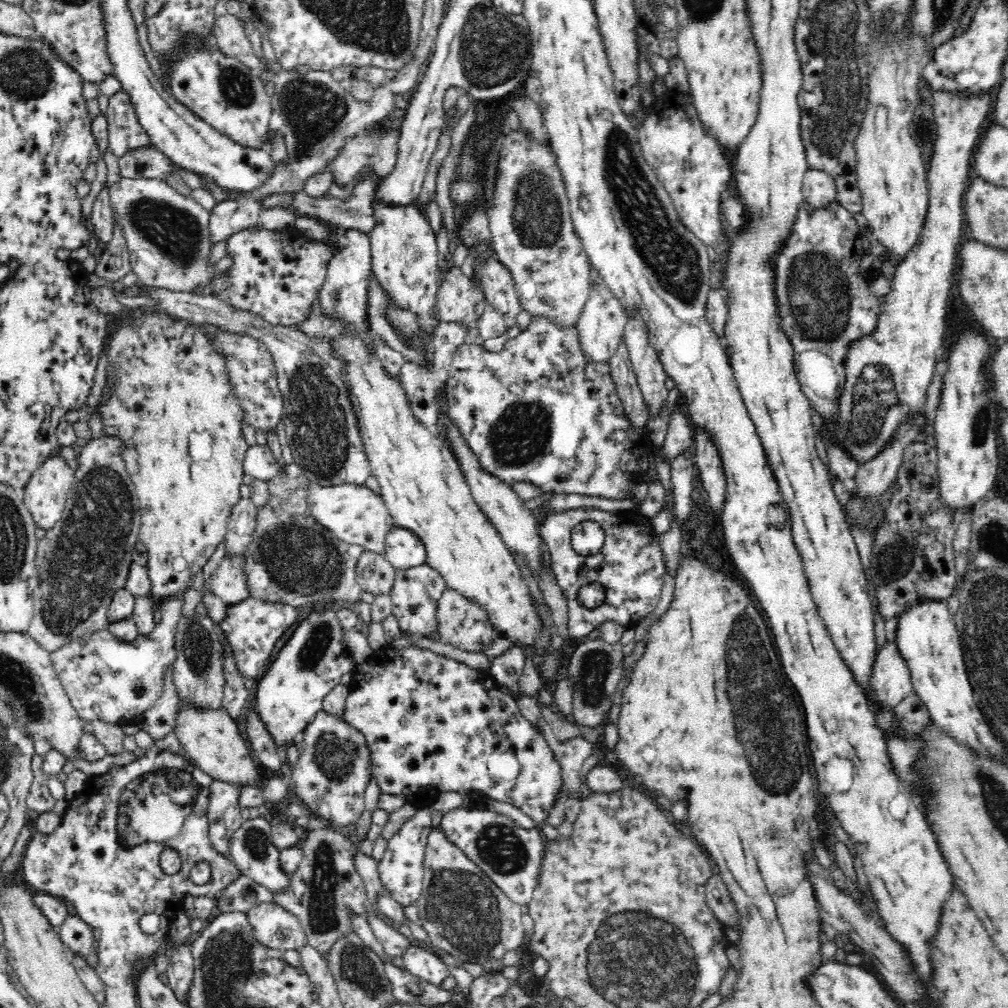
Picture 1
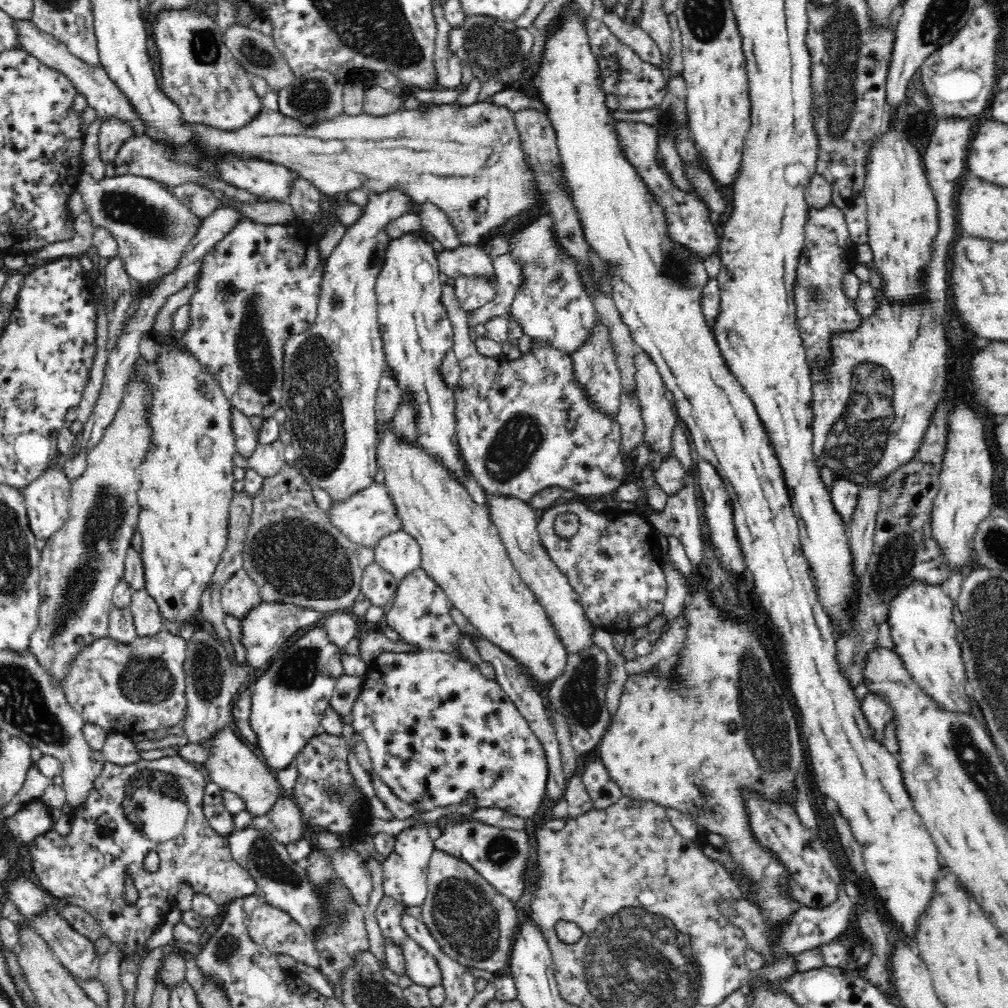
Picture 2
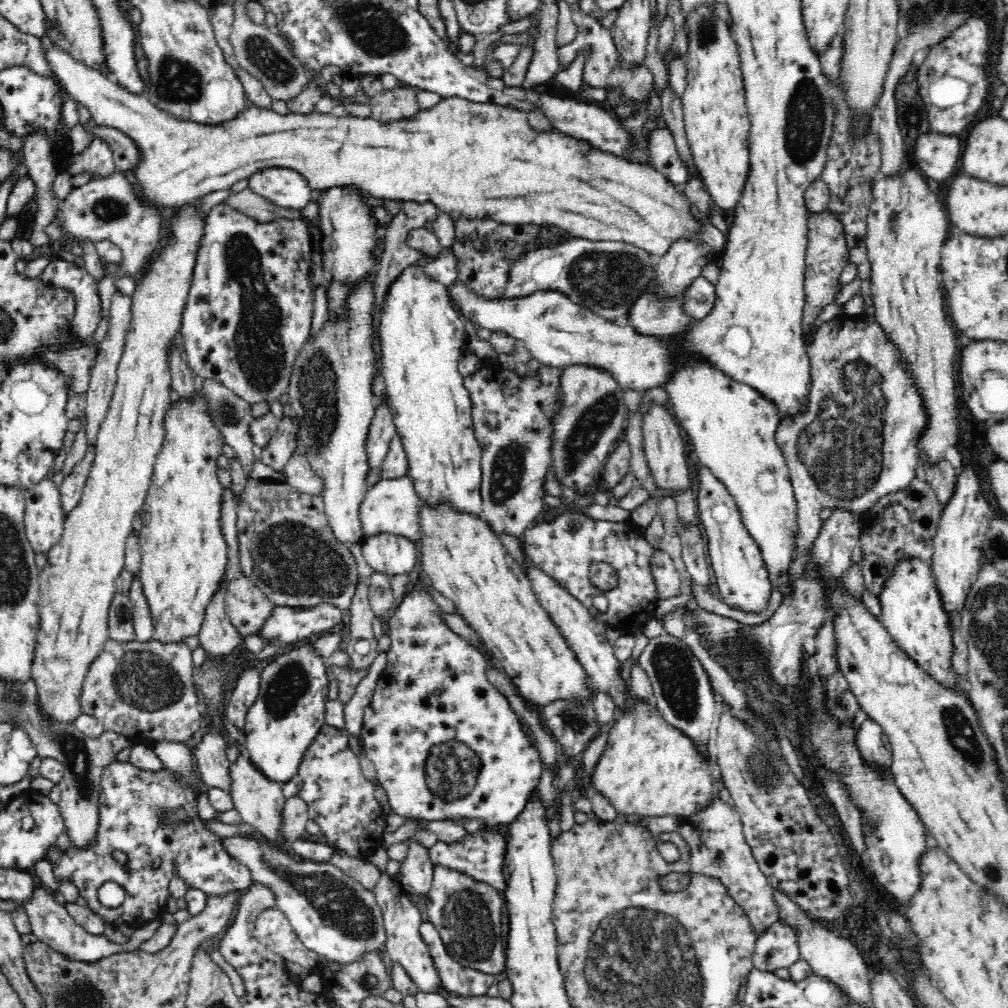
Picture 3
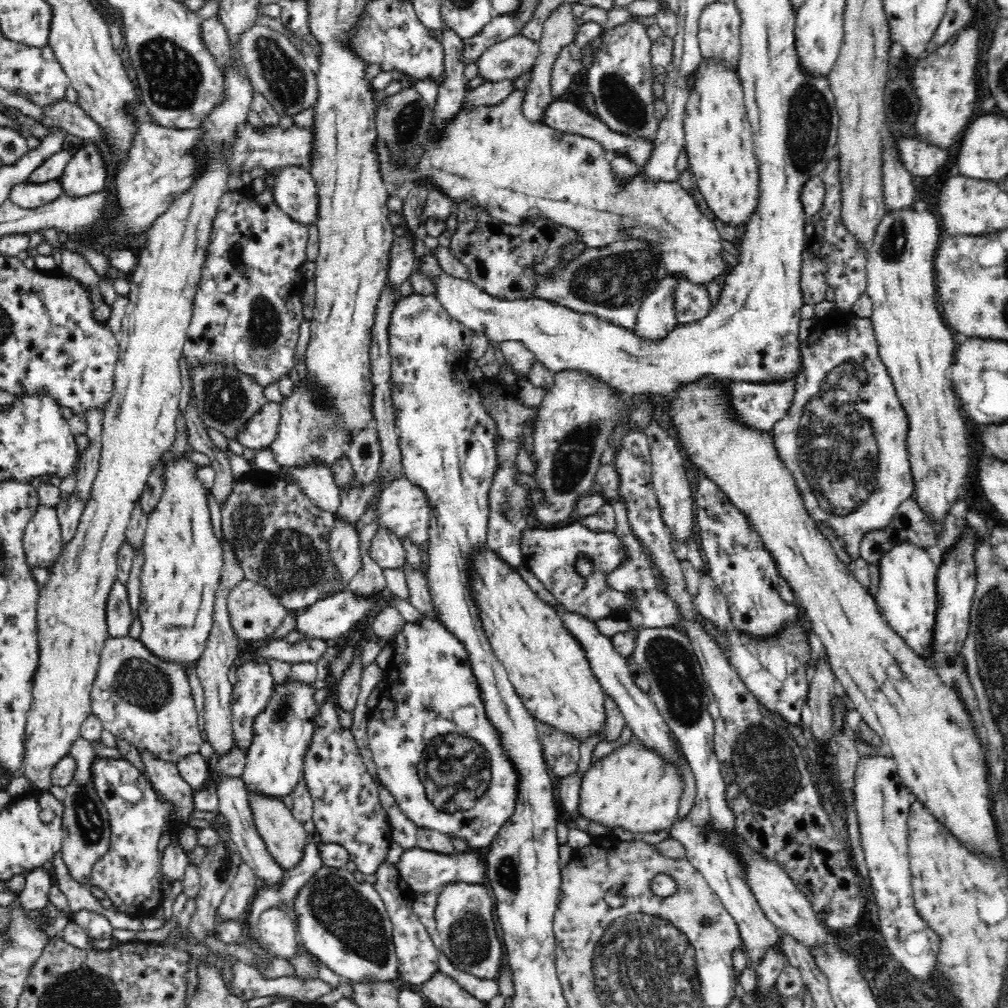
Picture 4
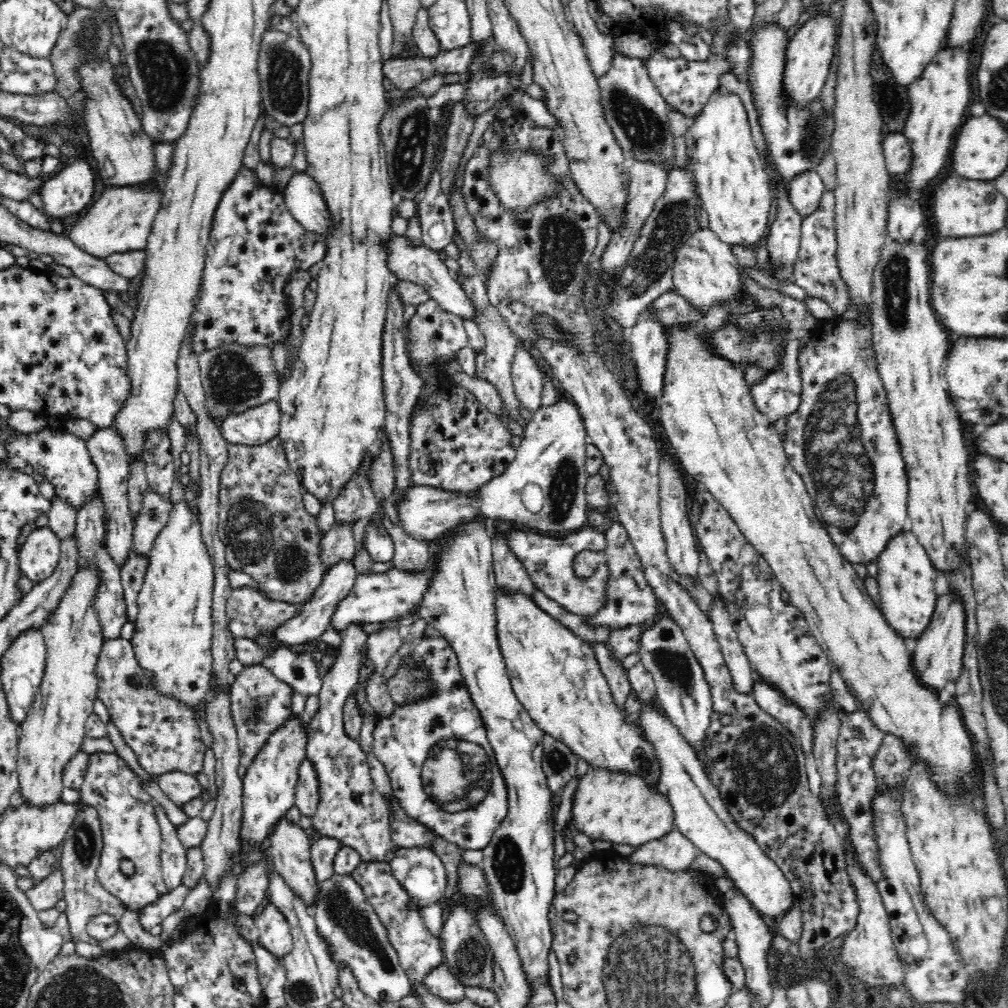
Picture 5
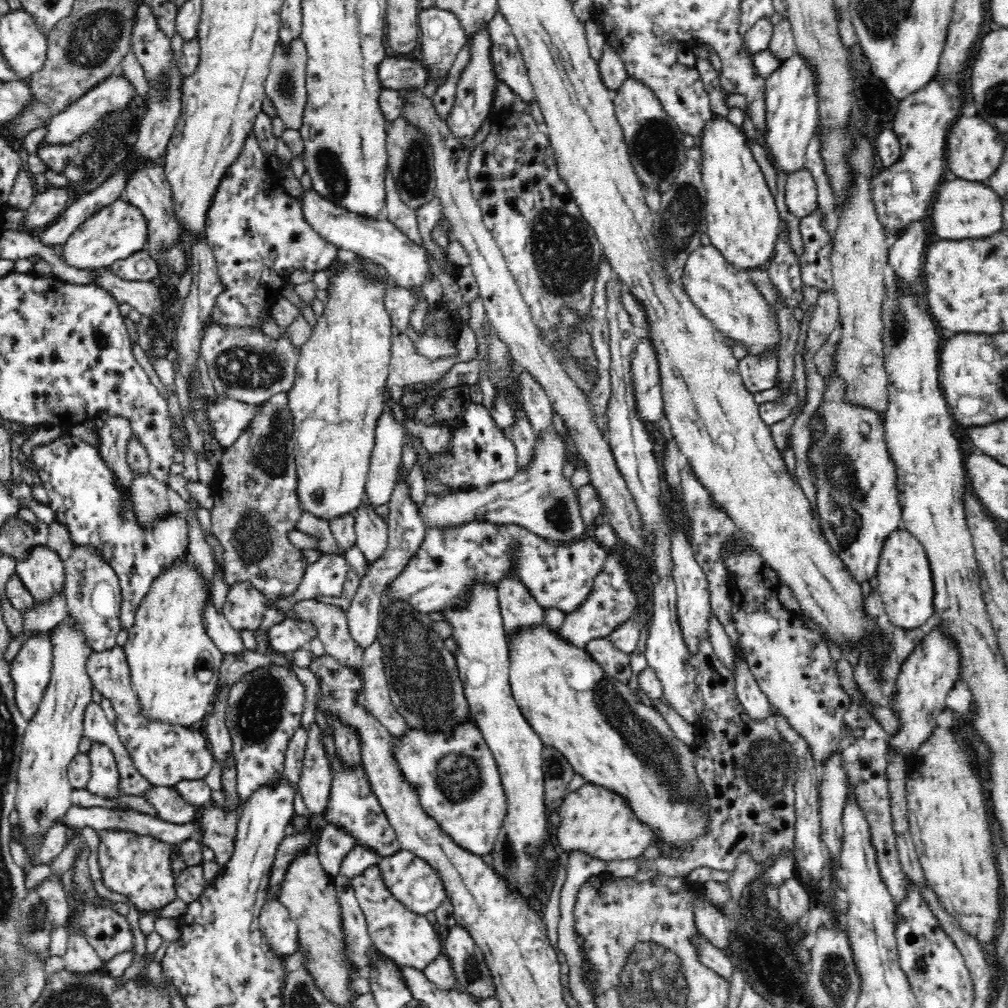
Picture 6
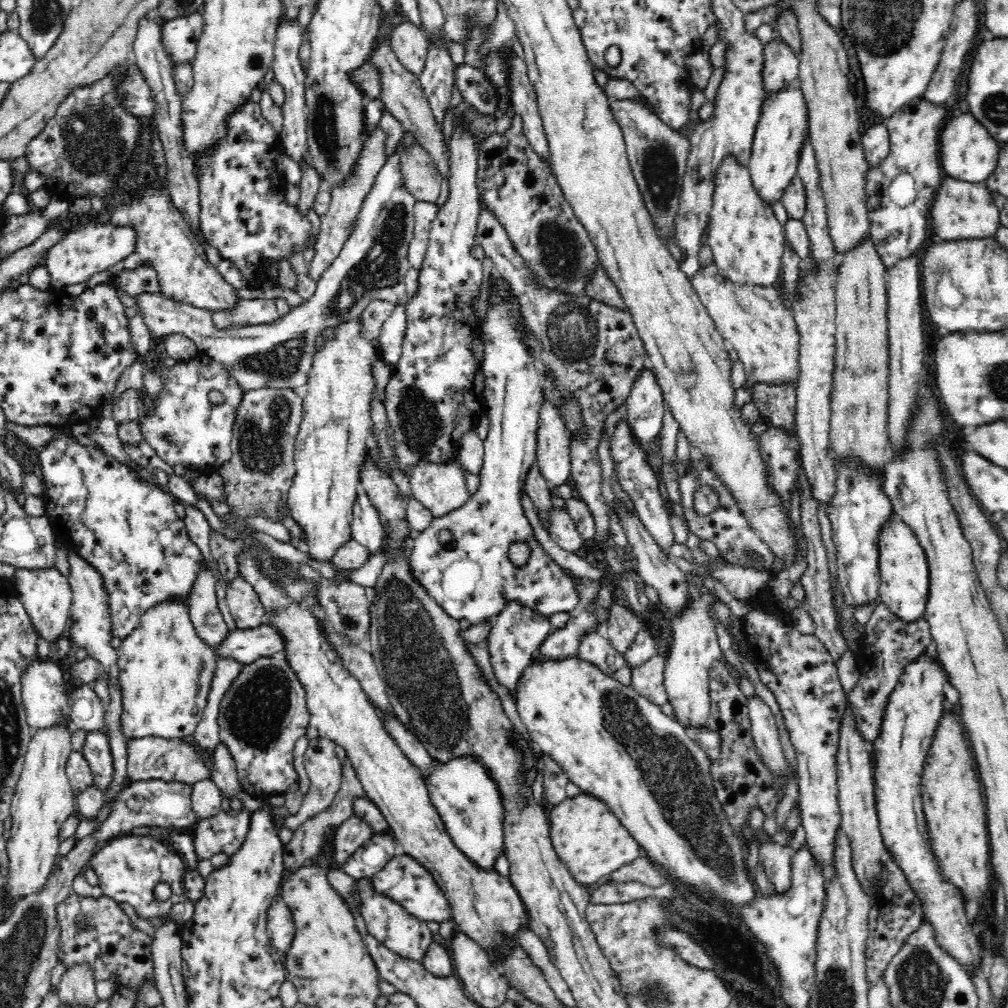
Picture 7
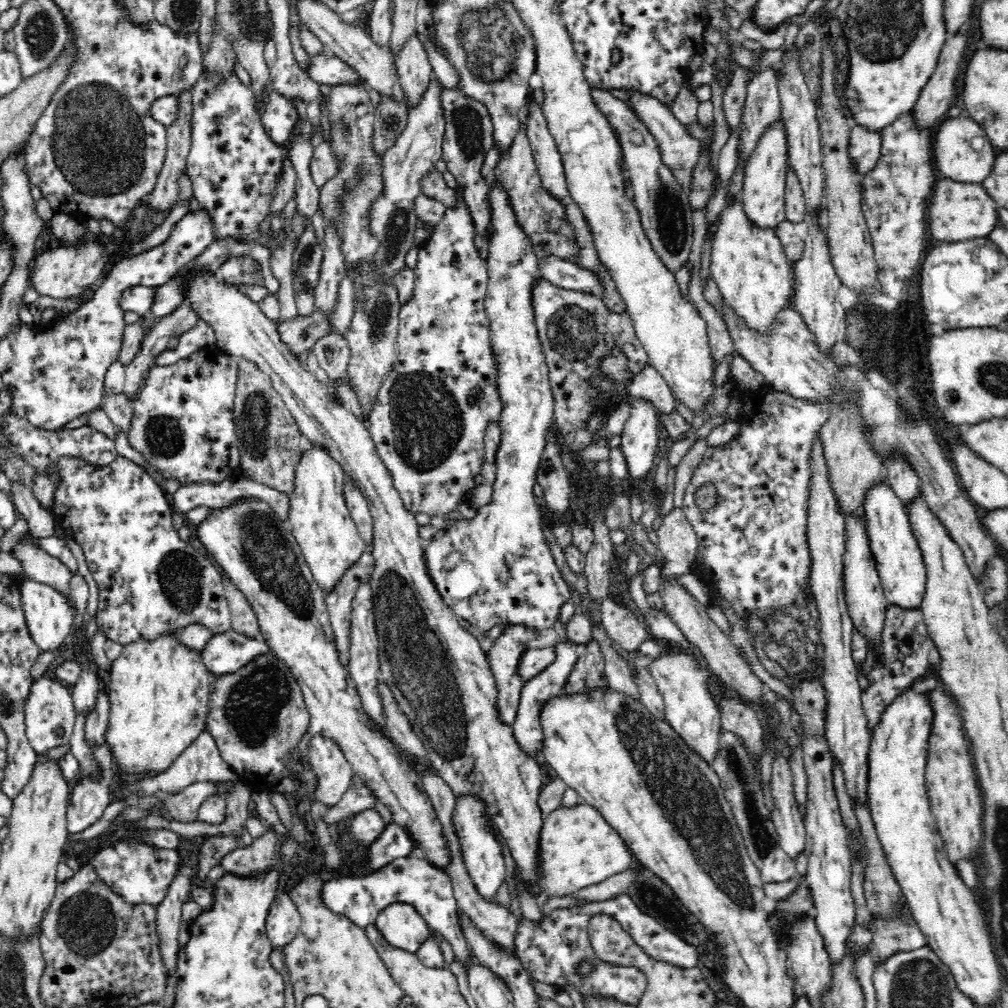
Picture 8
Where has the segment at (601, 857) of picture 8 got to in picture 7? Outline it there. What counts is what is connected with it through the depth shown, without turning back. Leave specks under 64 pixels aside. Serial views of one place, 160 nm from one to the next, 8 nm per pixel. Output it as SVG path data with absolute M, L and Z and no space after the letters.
M582 791L573 798L566 797L552 806L549 815L550 837L558 857L566 863L574 879L594 886L604 875L610 875L621 866L644 856L641 844L622 825L616 813L604 800Z

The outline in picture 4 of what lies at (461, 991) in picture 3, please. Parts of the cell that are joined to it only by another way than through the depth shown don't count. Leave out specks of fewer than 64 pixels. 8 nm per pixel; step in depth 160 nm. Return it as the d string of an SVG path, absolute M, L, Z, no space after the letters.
M442 952L438 953L439 971L448 975L457 982L464 990L472 996L488 1002L496 993L499 992L497 979L480 978L472 973L455 967L450 959Z

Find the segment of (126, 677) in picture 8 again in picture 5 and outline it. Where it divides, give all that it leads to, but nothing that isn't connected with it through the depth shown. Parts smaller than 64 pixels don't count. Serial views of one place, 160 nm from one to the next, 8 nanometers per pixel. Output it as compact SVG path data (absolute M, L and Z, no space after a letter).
M182 498L171 502L168 520L154 539L144 582L137 598L139 609L135 619L136 633L131 639L136 658L158 681L158 689L167 696L183 700L197 710L203 704L213 670L211 646L213 642L213 599L215 590L215 567L202 538L202 523L199 511L194 511L190 501Z

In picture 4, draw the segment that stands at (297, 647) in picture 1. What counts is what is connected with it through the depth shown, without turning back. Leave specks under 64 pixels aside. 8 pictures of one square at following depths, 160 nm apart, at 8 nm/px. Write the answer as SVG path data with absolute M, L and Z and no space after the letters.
M294 672L286 682L274 683L266 708L251 720L253 735L245 752L246 762L242 774L248 790L284 798L296 788L303 777L304 758L312 744L314 724L321 712L316 692L314 683L298 679Z

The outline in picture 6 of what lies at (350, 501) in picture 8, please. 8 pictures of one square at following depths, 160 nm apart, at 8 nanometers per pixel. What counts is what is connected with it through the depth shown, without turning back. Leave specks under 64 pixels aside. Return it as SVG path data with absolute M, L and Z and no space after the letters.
M362 503L357 509L354 524L355 545L368 562L378 561L388 546L387 523L376 513L372 504Z

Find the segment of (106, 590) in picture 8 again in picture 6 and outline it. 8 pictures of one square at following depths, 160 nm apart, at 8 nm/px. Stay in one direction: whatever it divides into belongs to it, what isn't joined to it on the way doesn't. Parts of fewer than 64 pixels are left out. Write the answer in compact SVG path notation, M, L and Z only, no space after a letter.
M78 431L65 432L56 439L35 446L33 461L37 471L38 482L48 491L49 505L58 521L66 524L66 528L72 535L72 540L78 545L96 545L100 547L105 562L108 562L120 580L122 590L121 624L123 628L130 629L134 625L134 617L138 606L148 592L154 578L166 570L168 564L172 564L177 555L188 550L188 527L182 515L172 514L160 522L154 524L154 528L143 530L140 528L131 512L131 495L118 490L113 483L112 471L104 464L97 448L86 441Z

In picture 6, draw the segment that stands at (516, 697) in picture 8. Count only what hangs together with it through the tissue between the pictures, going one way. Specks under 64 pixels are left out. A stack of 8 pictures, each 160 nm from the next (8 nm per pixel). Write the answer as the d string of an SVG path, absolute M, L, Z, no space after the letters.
M510 567L510 572L498 580L497 586L507 636L516 628L544 623L544 608L517 575L518 572Z

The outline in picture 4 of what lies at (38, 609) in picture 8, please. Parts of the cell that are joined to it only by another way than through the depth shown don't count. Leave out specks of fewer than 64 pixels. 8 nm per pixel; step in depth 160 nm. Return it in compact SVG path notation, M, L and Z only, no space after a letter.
M38 503L23 534L24 552L31 569L40 567L48 570L56 562L63 547L61 534L55 507Z

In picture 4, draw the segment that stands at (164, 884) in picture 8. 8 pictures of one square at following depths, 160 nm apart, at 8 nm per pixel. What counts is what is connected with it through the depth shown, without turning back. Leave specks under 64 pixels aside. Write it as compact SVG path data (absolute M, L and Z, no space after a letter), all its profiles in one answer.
M98 758L92 764L92 775L94 775L94 786L98 790L98 795L100 795L100 799L102 799L106 810L109 812L111 844L108 852L92 865L84 886L86 888L96 886L96 888L104 890L104 894L107 895L104 898L98 898L98 900L108 910L126 914L128 918L154 917L160 908L165 908L165 905L168 904L162 896L158 844L160 844L160 840L166 832L177 832L179 834L182 831L182 824L176 820L177 804L170 799L166 799L154 787L150 779L126 759Z

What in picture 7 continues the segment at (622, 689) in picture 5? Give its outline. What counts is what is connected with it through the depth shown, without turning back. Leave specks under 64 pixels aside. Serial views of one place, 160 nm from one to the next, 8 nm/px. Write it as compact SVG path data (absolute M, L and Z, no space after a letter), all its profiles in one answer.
M596 633L585 636L578 648L578 656L599 666L606 674L614 674L627 666L625 653L618 652L606 638Z

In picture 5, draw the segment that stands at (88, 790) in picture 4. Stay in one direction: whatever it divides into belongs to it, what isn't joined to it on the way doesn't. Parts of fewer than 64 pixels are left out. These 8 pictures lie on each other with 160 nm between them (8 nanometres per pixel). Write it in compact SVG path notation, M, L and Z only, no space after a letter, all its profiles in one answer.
M78 799L75 802L75 815L71 825L66 831L63 844L58 852L58 868L63 876L63 893L66 900L66 910L70 931L74 942L93 942L87 933L87 922L90 917L99 914L109 914L116 919L122 916L126 910L123 902L114 895L103 889L97 874L98 865L103 852L104 839L102 836L102 825L100 815L92 804Z

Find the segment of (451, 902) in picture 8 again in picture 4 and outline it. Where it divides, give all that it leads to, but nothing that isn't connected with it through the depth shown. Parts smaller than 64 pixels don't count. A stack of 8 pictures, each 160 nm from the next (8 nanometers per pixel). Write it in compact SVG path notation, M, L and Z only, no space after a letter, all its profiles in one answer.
M412 848L406 850L396 862L401 877L412 888L413 892L425 893L438 890L444 883L460 881L484 885L488 881L488 863L484 850L466 850L466 852L442 853Z

